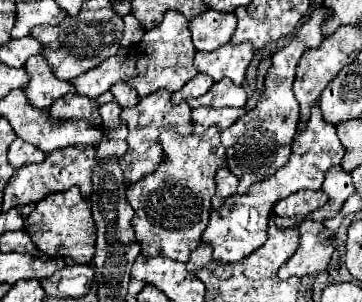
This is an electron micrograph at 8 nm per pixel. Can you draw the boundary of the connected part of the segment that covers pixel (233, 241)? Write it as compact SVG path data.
M315 104L307 126L299 130L293 138L289 162L283 168L279 168L273 176L265 178L259 184L253 184L249 194L243 194L243 196L233 194L229 196L229 200L225 200L221 208L211 210L209 226L201 236L201 244L211 246L213 250L211 262L213 264L241 262L243 258L253 254L257 248L261 248L267 240L267 224L269 224L269 216L273 212L271 208L275 206L275 202L295 194L297 190L305 190L305 188L319 190L323 184L325 172L333 164L339 164L343 154L345 154L345 148L341 146L333 124L325 124L325 120L321 120L321 112L317 112L317 104Z

